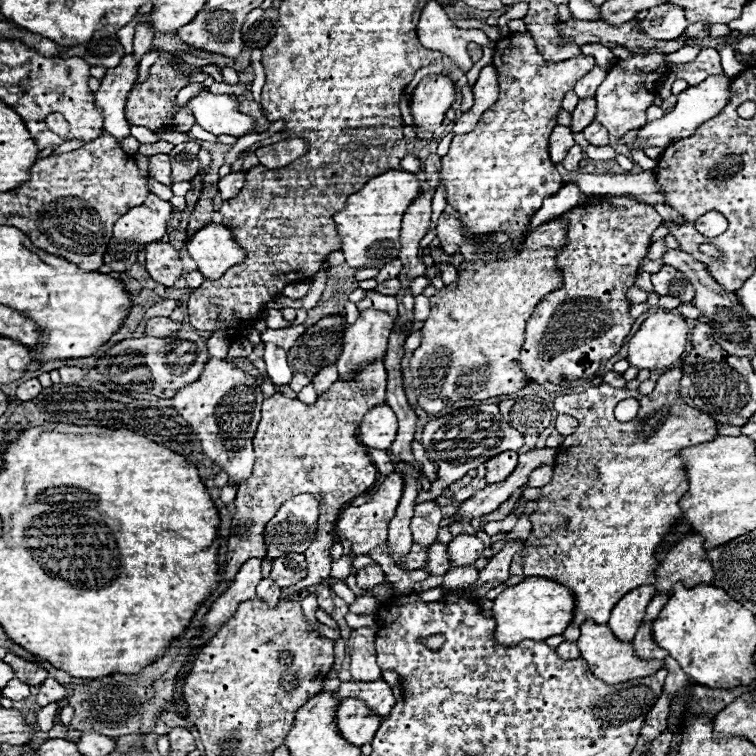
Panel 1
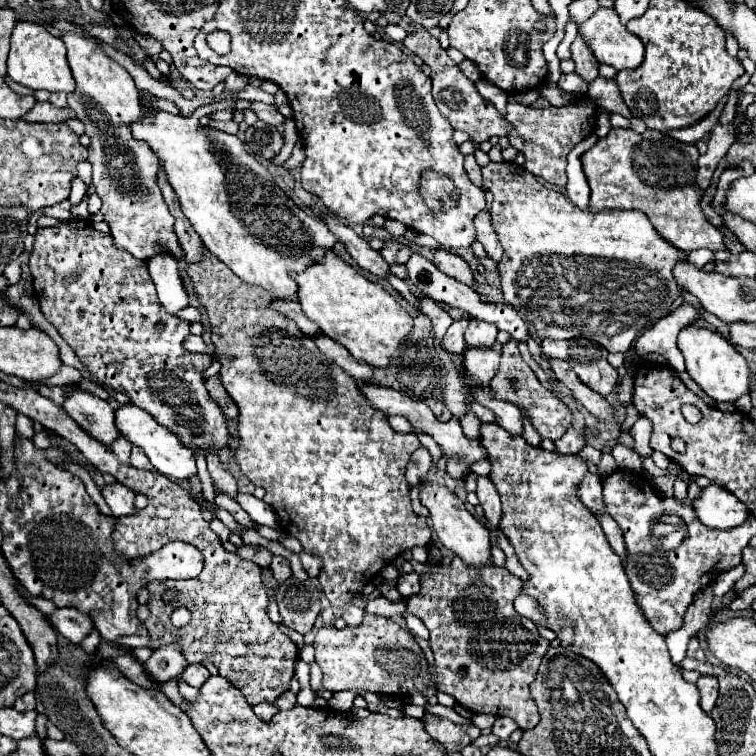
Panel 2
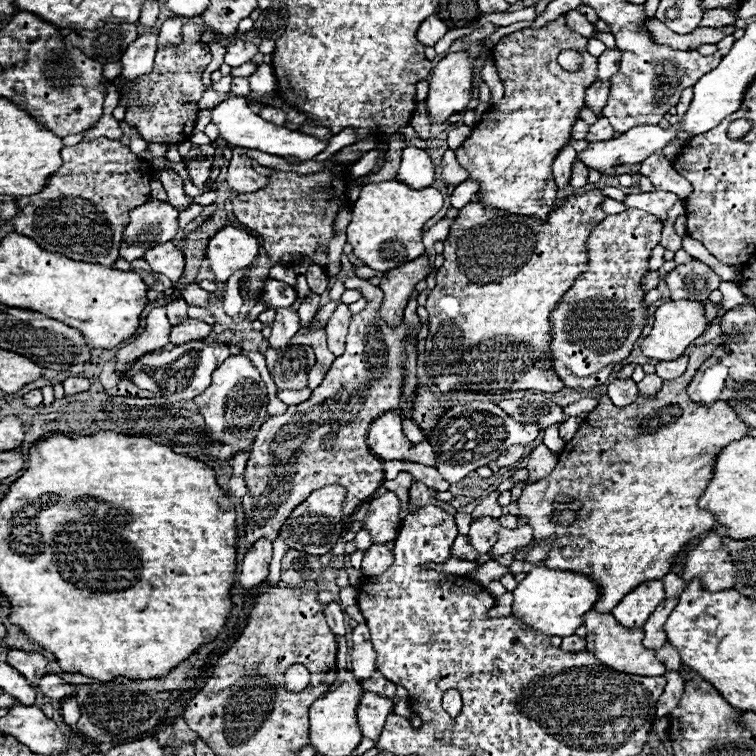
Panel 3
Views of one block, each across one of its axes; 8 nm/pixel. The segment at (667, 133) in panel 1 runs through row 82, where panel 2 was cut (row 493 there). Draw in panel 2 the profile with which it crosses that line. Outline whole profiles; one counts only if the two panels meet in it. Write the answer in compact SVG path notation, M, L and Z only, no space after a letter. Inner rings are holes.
M710 484L700 490L702 496L694 498L694 512L706 528L730 530L740 526L748 516L748 508L724 488Z

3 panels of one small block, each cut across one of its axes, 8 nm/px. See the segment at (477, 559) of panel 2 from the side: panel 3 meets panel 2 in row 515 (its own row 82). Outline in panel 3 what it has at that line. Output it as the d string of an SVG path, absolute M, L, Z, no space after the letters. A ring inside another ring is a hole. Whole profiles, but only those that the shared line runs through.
M454 52L438 62L438 66L430 76L430 90L426 96L428 116L434 122L446 122L452 114L462 112L468 106L472 98L472 68L474 68L474 58L468 56L468 52Z

